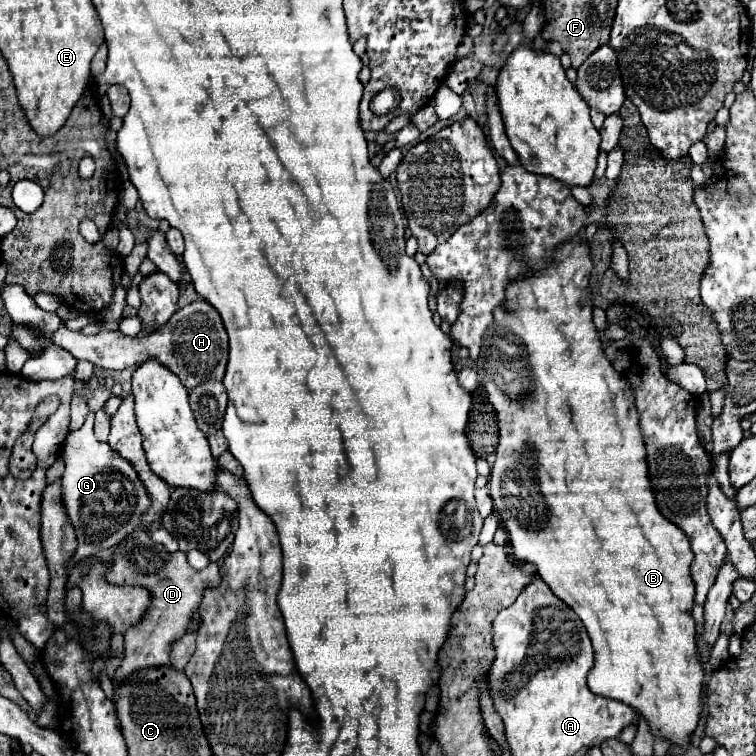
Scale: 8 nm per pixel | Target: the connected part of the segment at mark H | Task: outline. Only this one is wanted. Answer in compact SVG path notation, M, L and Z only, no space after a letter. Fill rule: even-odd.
M196 301L176 311L166 325L146 337L126 337L118 331L102 329L96 335L84 335L82 331L70 331L64 325L52 335L52 343L70 351L76 359L86 359L102 369L126 369L142 365L146 359L156 359L180 377L186 389L192 389L208 379L222 379L228 361L228 335L222 325L220 313L208 301Z

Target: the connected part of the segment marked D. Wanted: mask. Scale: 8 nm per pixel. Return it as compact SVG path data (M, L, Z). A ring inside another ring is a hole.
M136 529L116 545L116 553L110 561L106 577L110 583L144 587L152 595L152 603L148 605L140 623L132 625L124 635L126 657L114 677L114 685L120 685L126 675L138 669L170 665L170 645L186 633L192 613L200 607L204 589L220 585L220 567L210 563L206 569L196 571L188 565L184 553L168 553L164 545L150 539L150 533Z

